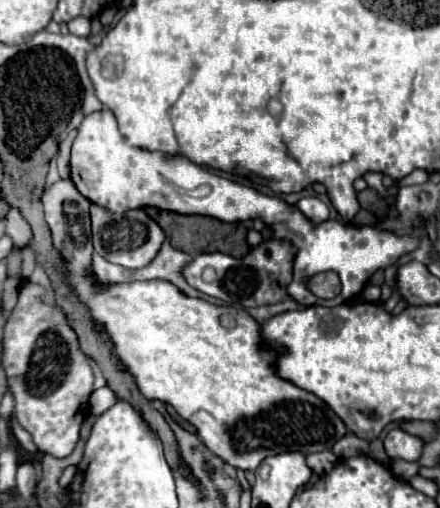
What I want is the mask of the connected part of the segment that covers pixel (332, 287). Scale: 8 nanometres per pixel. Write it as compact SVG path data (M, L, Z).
M321 272L307 282L311 292L319 292L319 298L333 298L339 294L339 276L335 272Z

